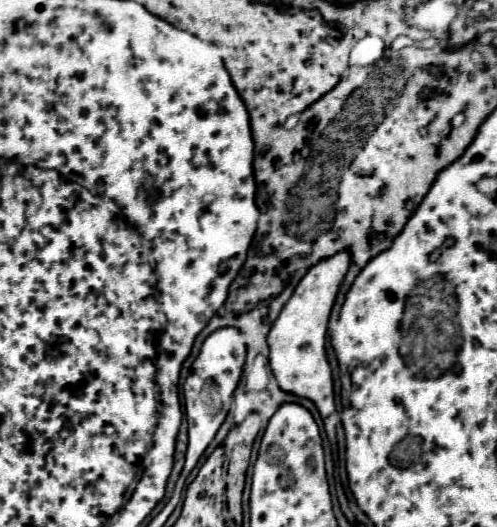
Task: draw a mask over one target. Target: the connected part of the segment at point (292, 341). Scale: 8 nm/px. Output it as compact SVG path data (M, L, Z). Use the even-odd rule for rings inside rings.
M341 250L317 262L315 266L311 266L309 272L297 284L289 302L279 312L279 318L273 322L271 332L267 336L269 366L279 386L285 392L293 392L297 396L305 396L315 402L324 420L325 432L331 447L337 444L337 414L333 414L335 412L333 378L331 378L331 368L325 354L325 334L327 334L327 322L329 322L329 314L333 308L337 290L349 266L351 266L351 254L347 250Z

